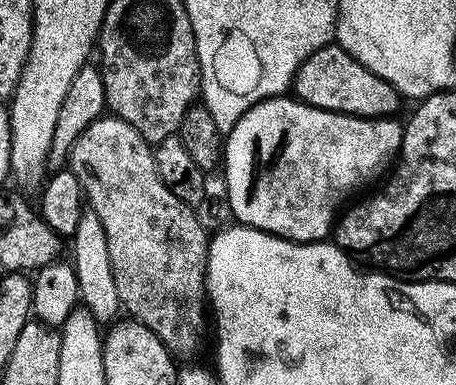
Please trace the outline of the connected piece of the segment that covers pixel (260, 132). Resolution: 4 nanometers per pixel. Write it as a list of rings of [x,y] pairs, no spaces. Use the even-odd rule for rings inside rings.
[[[293,96],[263,99],[241,117],[223,142],[225,186],[229,189],[229,210],[237,217],[234,219],[242,226],[266,230],[290,242],[328,239],[342,209],[341,201],[352,199],[352,194],[363,189],[376,174],[384,175],[396,159],[403,129],[397,121],[396,117],[371,119],[336,114],[298,102]]]

